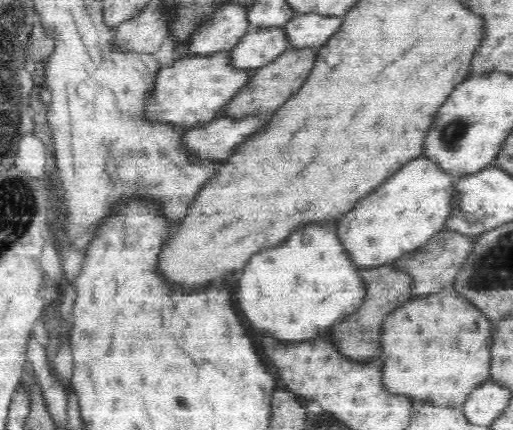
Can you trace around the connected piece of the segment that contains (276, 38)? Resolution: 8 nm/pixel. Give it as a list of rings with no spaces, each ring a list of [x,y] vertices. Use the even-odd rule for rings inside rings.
[[[283,27],[249,30],[227,51],[227,63],[237,71],[252,72],[288,50]]]

